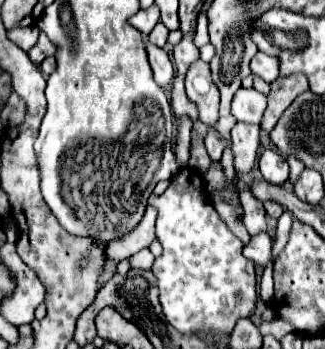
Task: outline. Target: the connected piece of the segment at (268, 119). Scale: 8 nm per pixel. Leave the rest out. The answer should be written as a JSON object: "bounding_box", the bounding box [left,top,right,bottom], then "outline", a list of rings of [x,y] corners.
{"bounding_box":[260,75,308,133],"outline":[[[292,75],[292,77],[278,77],[272,85],[272,91],[268,93],[268,107],[264,111],[260,129],[266,133],[278,123],[280,115],[286,111],[286,107],[308,89],[308,81],[302,75]]]}

